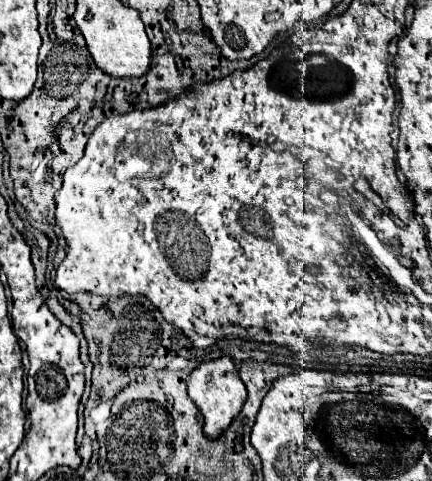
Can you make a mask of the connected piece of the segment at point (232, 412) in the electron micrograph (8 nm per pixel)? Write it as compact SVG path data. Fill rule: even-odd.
M219 357L215 361L207 361L201 363L187 381L187 389L189 389L189 397L191 401L197 405L197 409L203 415L203 431L207 435L207 439L217 439L223 435L223 431L231 425L231 421L239 415L243 403L245 403L245 385L237 375L235 363L231 357Z

